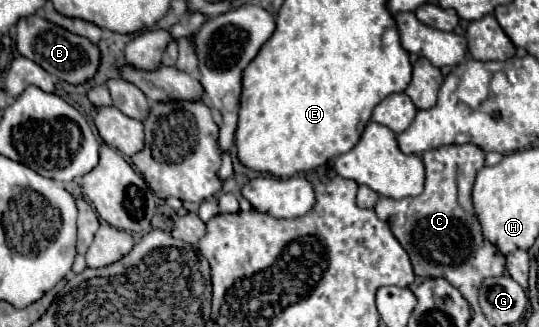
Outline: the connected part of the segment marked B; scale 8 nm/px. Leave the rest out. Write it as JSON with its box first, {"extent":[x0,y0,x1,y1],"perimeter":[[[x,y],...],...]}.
{"extent":[16,16,100,84],"perimeter":[[[30,16],[30,18],[22,18],[18,22],[18,32],[16,32],[16,48],[22,56],[26,56],[28,60],[40,64],[48,74],[68,82],[68,84],[84,84],[90,78],[94,78],[94,74],[100,68],[100,48],[96,44],[92,44],[88,38],[76,36],[72,32],[62,30],[60,26],[54,26],[52,22],[40,18],[40,16]]]}

